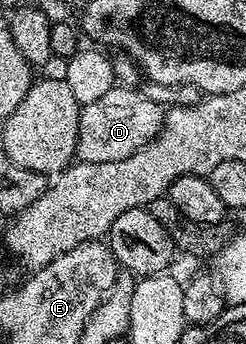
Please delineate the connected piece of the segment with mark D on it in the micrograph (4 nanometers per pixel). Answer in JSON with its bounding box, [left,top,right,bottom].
[77,87,166,163]

